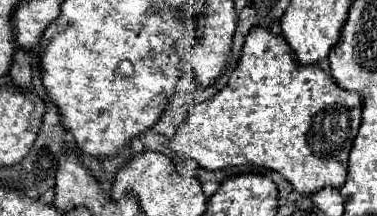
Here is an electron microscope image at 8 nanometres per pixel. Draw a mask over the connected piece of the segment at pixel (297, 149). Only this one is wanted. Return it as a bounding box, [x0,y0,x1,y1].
[169,26,361,194]

